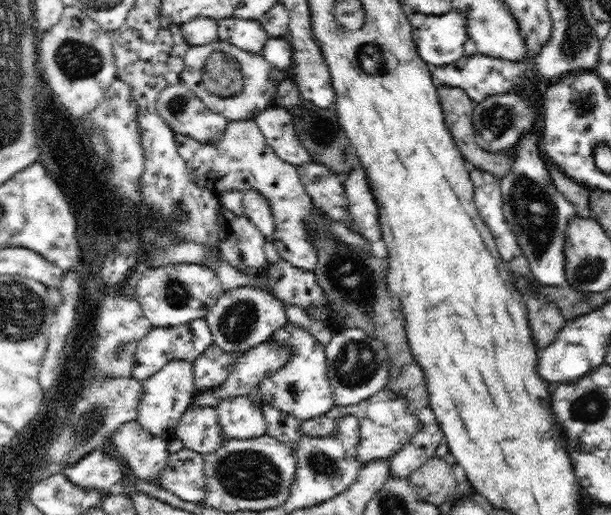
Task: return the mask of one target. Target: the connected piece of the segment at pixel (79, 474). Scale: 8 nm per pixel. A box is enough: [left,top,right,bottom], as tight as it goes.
[61,451,128,490]

